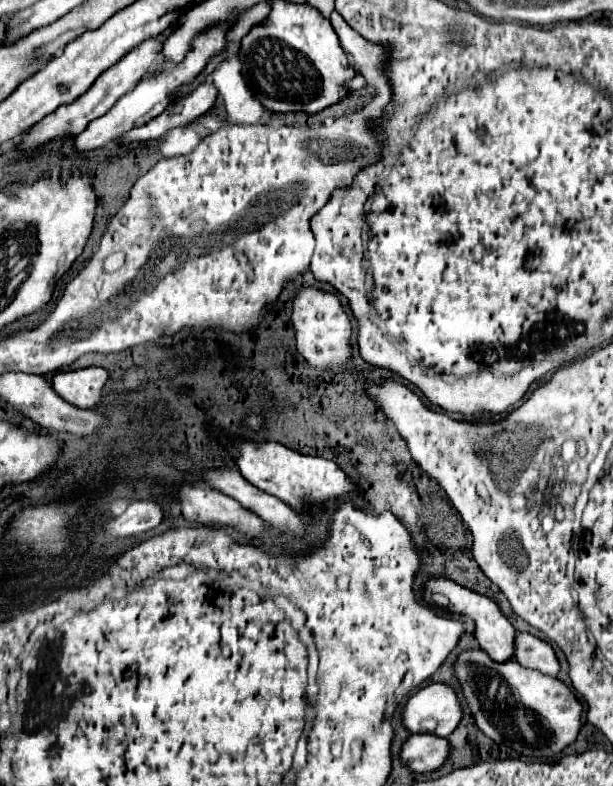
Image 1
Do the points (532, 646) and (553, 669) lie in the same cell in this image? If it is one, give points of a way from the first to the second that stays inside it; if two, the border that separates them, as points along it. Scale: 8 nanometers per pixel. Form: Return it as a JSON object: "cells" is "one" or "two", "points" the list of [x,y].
{"cells":"one","points":[[550,664]]}

